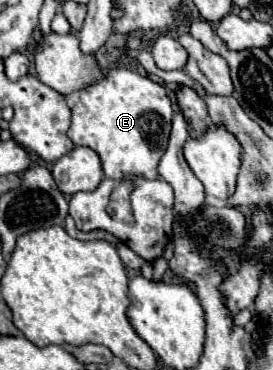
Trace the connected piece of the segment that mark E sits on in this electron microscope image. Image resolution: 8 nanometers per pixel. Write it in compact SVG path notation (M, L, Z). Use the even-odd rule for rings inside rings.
M111 68L99 82L79 90L79 100L71 112L73 116L67 136L75 146L87 146L99 154L107 178L157 178L157 164L167 150L175 114L165 86L139 72Z

